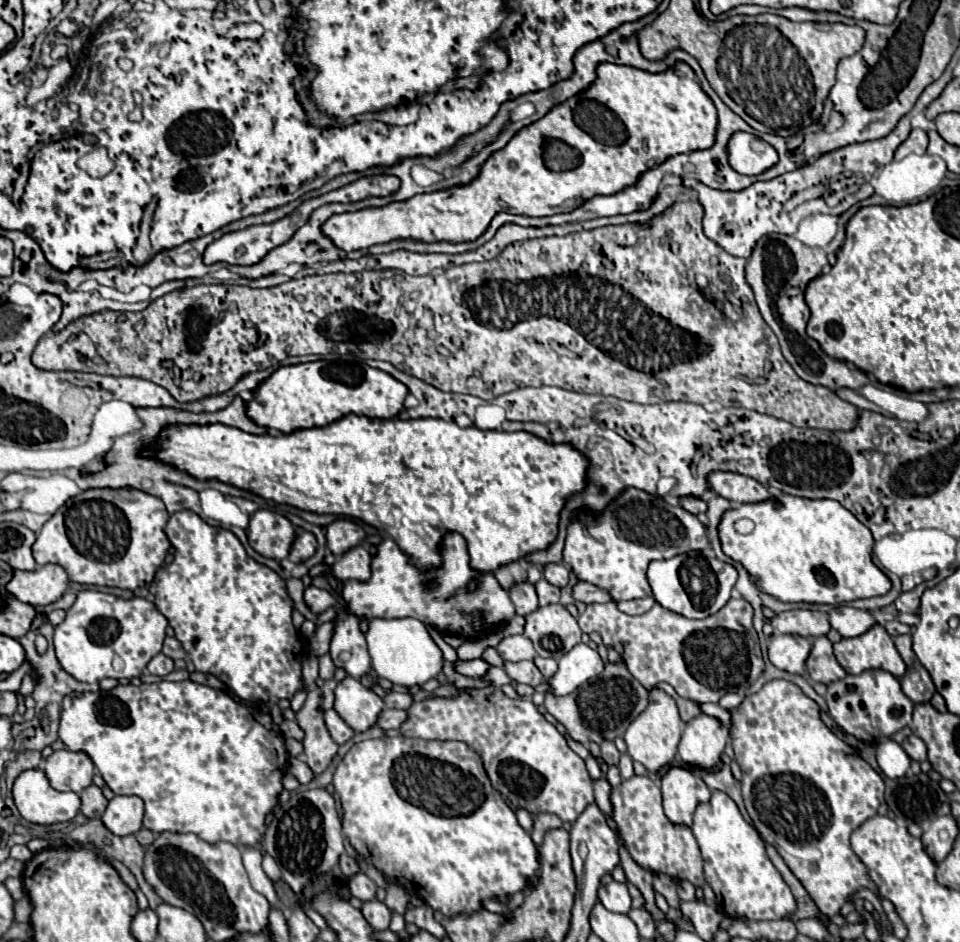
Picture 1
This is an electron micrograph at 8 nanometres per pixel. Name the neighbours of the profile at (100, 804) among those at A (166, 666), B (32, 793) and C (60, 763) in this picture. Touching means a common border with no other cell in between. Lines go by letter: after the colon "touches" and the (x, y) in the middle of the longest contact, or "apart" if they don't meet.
A: apart
B: touches (80, 801)
C: touches (85, 787)

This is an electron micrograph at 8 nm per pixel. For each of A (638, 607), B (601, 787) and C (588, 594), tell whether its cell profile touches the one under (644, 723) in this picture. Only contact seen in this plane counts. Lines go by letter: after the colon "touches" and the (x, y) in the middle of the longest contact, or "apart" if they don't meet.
A: apart
B: apart
C: apart

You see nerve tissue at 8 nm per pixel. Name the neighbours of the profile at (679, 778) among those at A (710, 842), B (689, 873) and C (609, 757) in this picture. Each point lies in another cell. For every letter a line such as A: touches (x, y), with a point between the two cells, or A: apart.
A: touches (697, 804)
B: touches (664, 811)
C: apart

